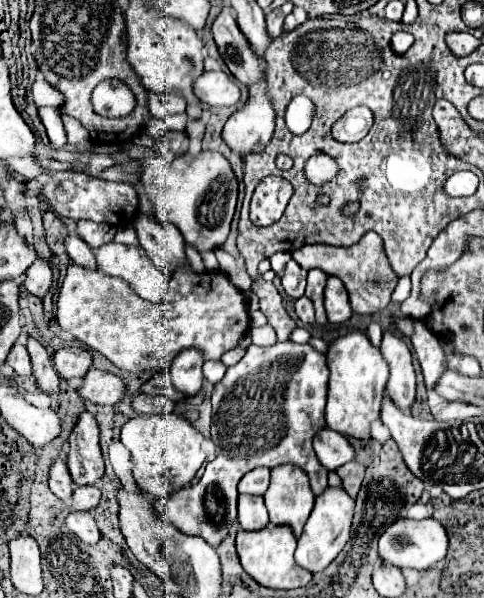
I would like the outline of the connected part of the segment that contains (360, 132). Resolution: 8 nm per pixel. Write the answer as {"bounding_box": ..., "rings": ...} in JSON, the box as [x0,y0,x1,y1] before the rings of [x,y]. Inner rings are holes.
{"bounding_box":[332,107,374,143],"rings":[[[356,107],[350,109],[340,121],[336,121],[336,125],[332,127],[332,135],[342,143],[354,143],[366,137],[372,123],[374,123],[372,111],[368,107]]]}

